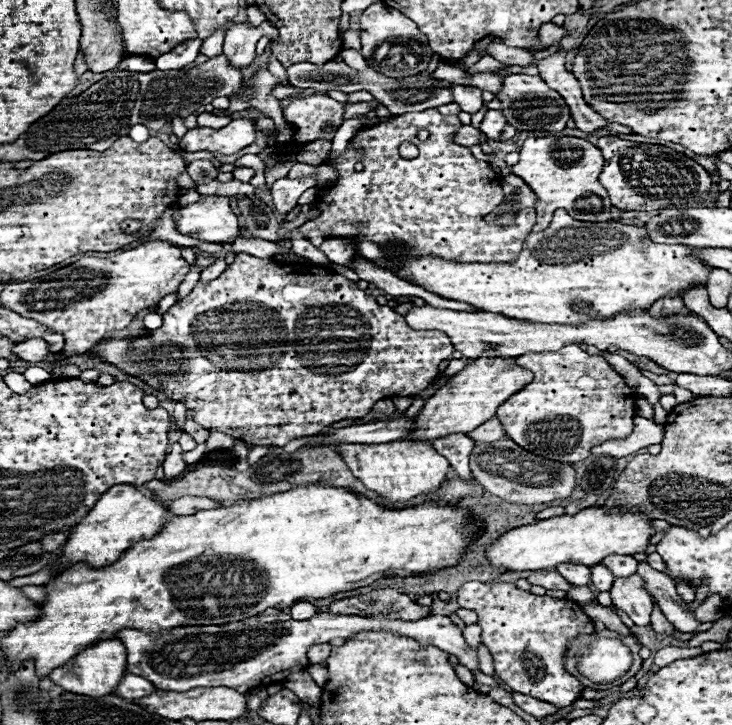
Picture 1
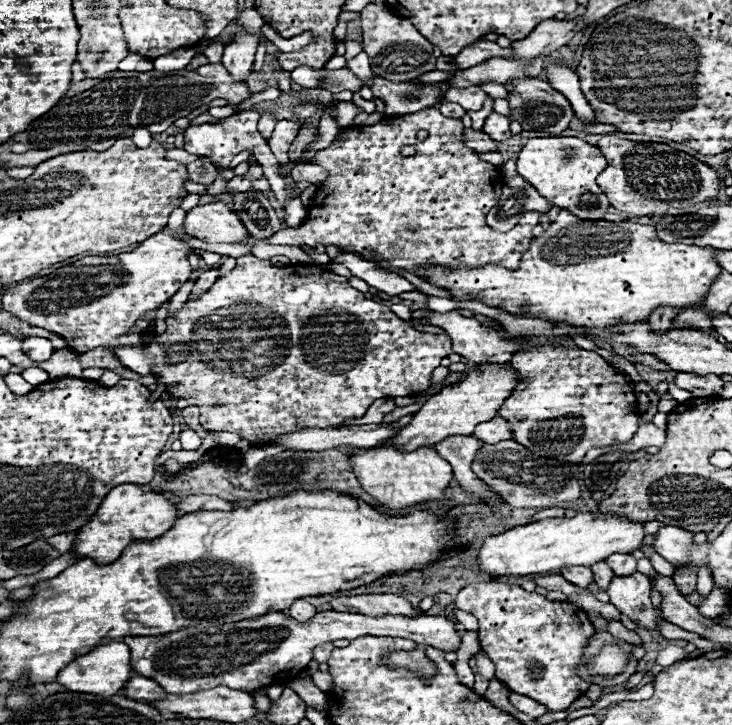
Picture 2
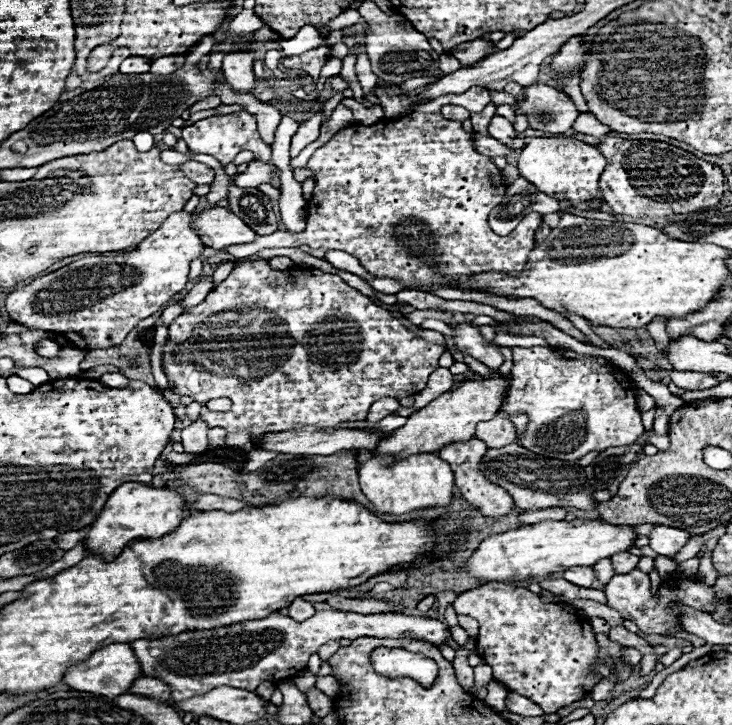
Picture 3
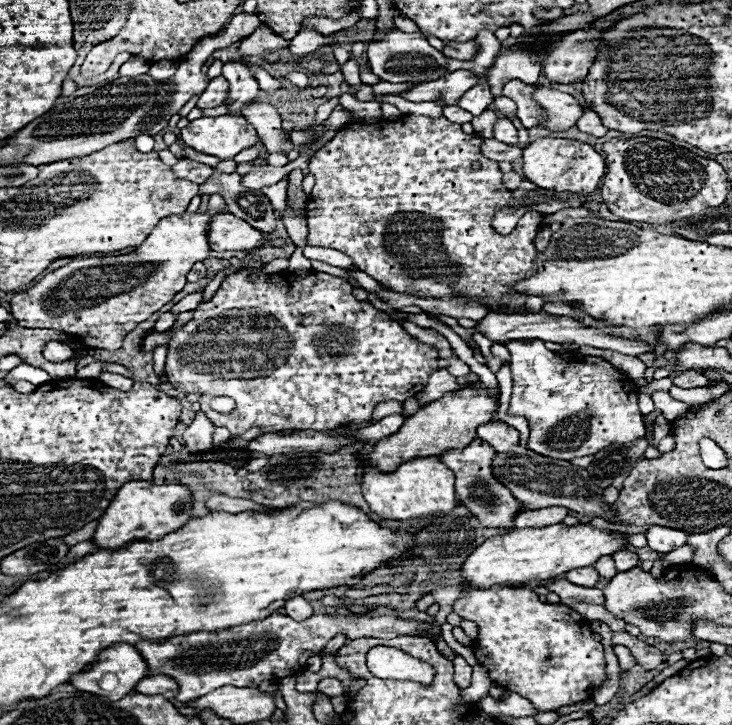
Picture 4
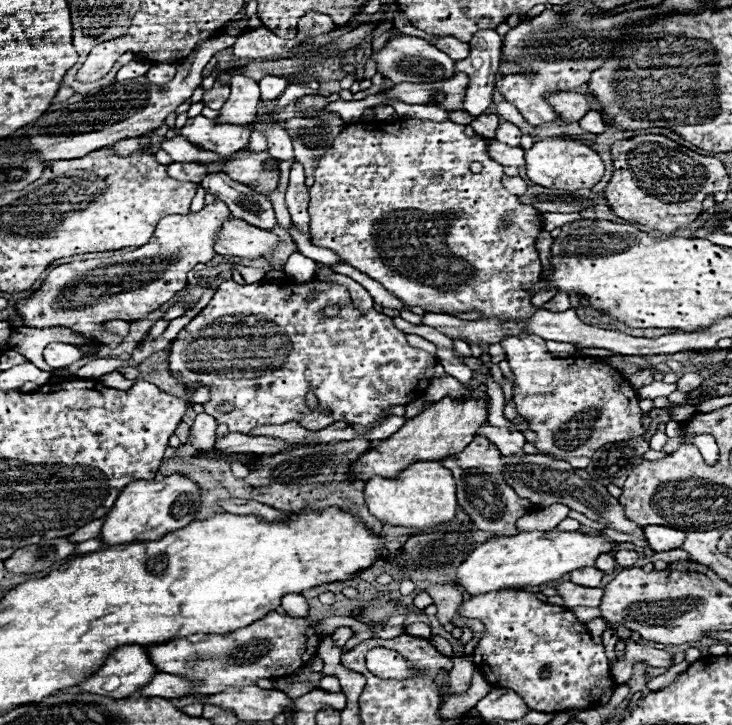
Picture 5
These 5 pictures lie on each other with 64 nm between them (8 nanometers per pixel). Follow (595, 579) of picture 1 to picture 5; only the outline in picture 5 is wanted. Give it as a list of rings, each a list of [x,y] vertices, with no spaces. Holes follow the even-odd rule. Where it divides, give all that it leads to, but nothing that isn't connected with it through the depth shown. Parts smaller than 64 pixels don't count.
[[[602,554],[602,556],[596,560],[596,568],[602,570],[604,574],[612,574],[614,568],[616,568],[616,562],[614,562],[614,558],[612,558],[610,554]]]

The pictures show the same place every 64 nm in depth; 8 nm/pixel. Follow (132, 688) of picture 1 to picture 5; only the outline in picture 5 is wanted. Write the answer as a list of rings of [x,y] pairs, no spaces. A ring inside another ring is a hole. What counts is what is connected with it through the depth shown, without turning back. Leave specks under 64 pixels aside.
[[[156,674],[148,684],[140,688],[142,696],[162,696],[162,698],[180,698],[190,692],[192,682],[172,676],[172,674]]]

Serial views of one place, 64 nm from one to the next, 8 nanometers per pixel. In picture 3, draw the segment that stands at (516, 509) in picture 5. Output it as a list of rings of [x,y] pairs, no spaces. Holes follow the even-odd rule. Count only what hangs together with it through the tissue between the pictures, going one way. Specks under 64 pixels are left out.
[[[468,440],[468,442],[456,442],[456,444],[446,444],[444,448],[438,450],[438,456],[442,460],[446,460],[450,466],[452,466],[452,472],[454,472],[454,478],[456,478],[456,486],[458,490],[462,492],[462,496],[478,510],[482,510],[486,516],[490,518],[500,518],[500,516],[506,516],[514,504],[510,500],[510,494],[504,490],[504,488],[498,488],[494,484],[490,484],[482,472],[478,470],[478,464],[482,460],[482,456],[486,454],[486,444],[482,444],[482,440]]]

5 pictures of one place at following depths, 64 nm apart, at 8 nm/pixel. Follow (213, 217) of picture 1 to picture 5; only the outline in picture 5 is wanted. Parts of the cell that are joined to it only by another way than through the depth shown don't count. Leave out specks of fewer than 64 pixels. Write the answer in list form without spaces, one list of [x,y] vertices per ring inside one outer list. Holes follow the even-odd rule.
[[[228,218],[222,222],[214,250],[222,256],[242,256],[260,258],[278,246],[278,236],[272,232],[262,232],[238,218]]]

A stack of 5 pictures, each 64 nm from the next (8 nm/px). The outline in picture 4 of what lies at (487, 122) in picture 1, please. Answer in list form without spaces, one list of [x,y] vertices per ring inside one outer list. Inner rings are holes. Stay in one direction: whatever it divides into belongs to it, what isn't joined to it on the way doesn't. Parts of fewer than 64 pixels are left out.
[[[498,118],[494,124],[494,138],[504,144],[516,144],[518,142],[518,130],[508,118]]]

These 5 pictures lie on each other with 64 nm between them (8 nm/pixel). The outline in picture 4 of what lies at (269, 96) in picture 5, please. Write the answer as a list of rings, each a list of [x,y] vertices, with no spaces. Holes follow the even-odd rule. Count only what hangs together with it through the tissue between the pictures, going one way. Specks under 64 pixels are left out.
[[[254,66],[252,71],[254,76],[256,76],[256,80],[258,80],[258,84],[260,84],[260,88],[262,88],[264,92],[274,92],[274,90],[280,88],[280,82],[278,82],[276,78],[272,78],[264,68]]]

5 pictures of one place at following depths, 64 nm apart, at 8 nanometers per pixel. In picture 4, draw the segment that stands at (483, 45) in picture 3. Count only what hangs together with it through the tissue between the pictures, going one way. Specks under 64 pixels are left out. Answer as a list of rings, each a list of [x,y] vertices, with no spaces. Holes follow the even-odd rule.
[[[474,40],[470,42],[450,42],[448,46],[444,46],[444,56],[448,58],[456,58],[456,60],[470,60],[478,54],[478,44]]]

